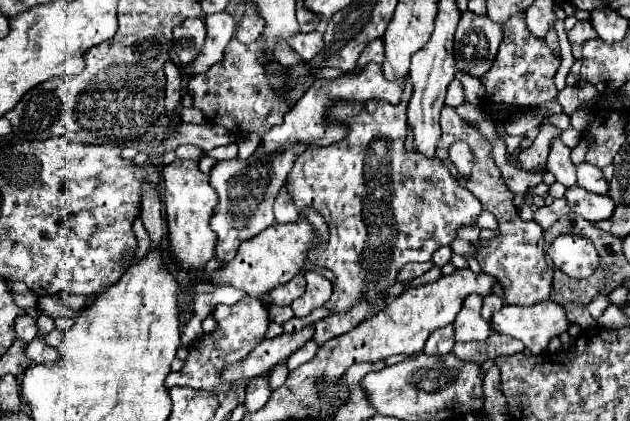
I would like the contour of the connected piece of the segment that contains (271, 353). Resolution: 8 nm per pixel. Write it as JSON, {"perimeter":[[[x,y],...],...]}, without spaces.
{"perimeter":[[[307,325],[297,333],[281,333],[273,339],[263,339],[245,359],[227,365],[221,377],[223,381],[229,383],[257,377],[259,373],[263,373],[263,369],[271,369],[273,365],[277,365],[277,361],[287,359],[295,349],[299,349],[313,335],[315,335],[315,325]]]}

